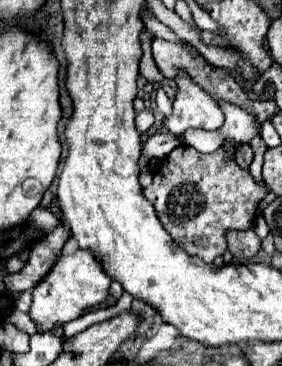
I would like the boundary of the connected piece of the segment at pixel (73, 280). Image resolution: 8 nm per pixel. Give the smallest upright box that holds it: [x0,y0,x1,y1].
[30,248,112,332]

